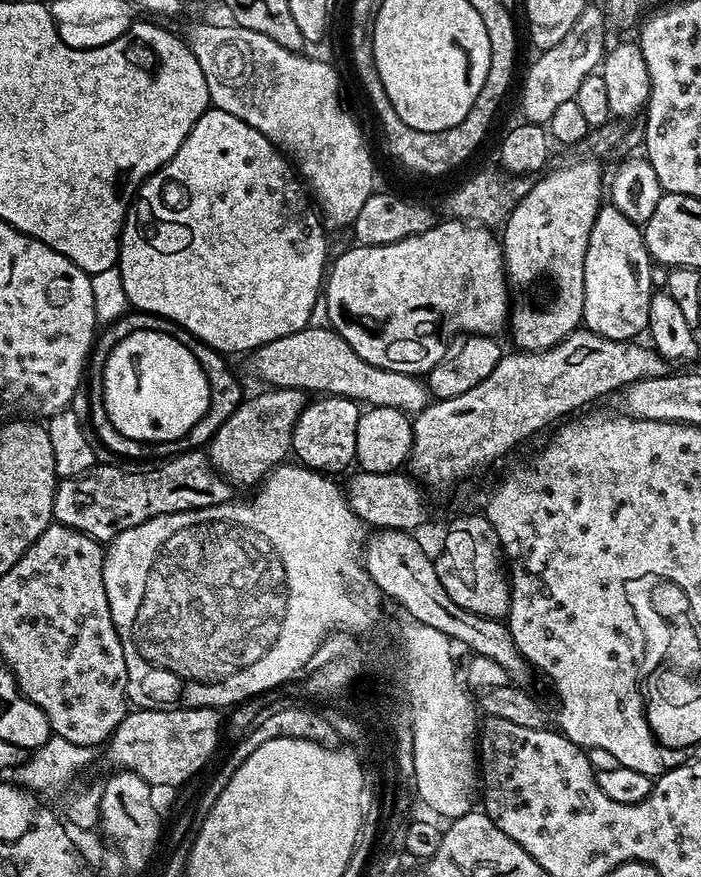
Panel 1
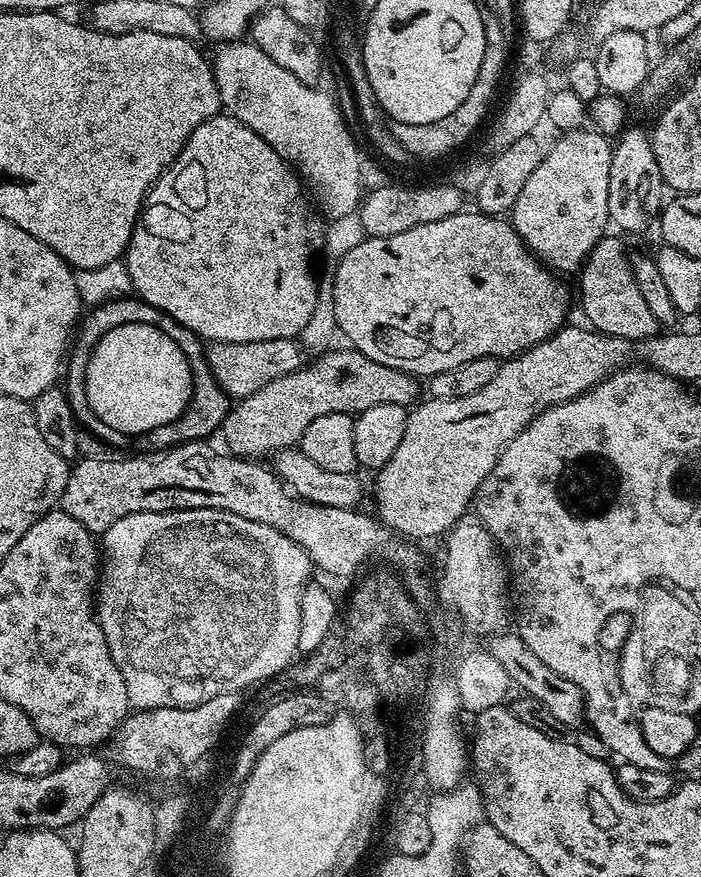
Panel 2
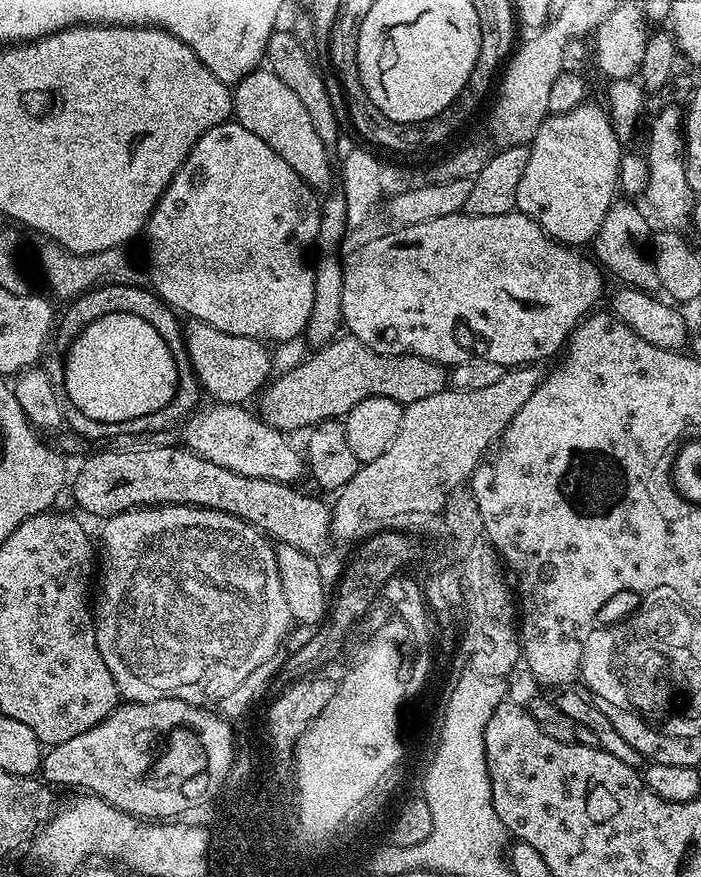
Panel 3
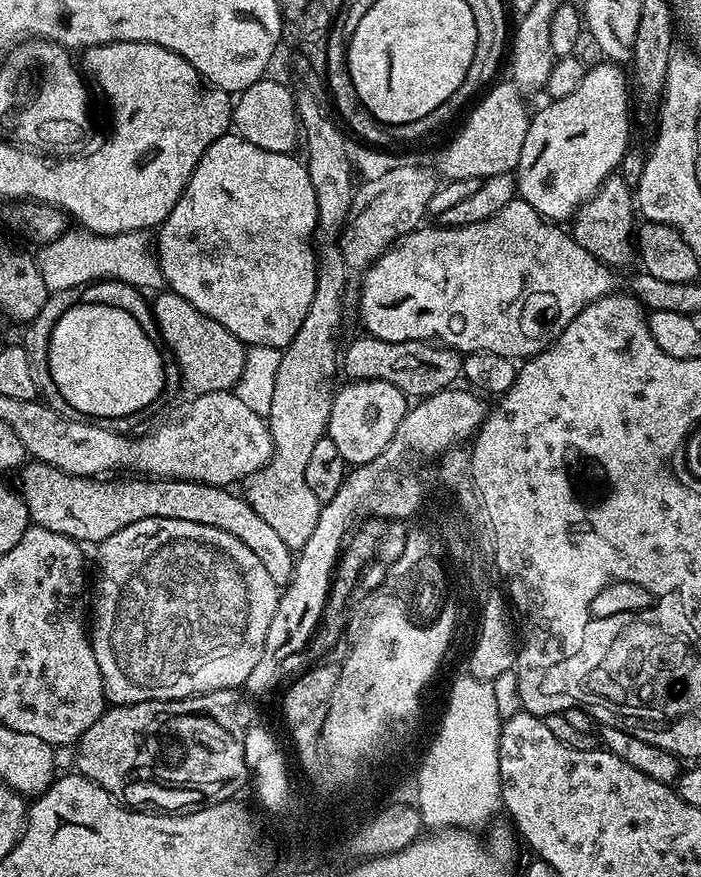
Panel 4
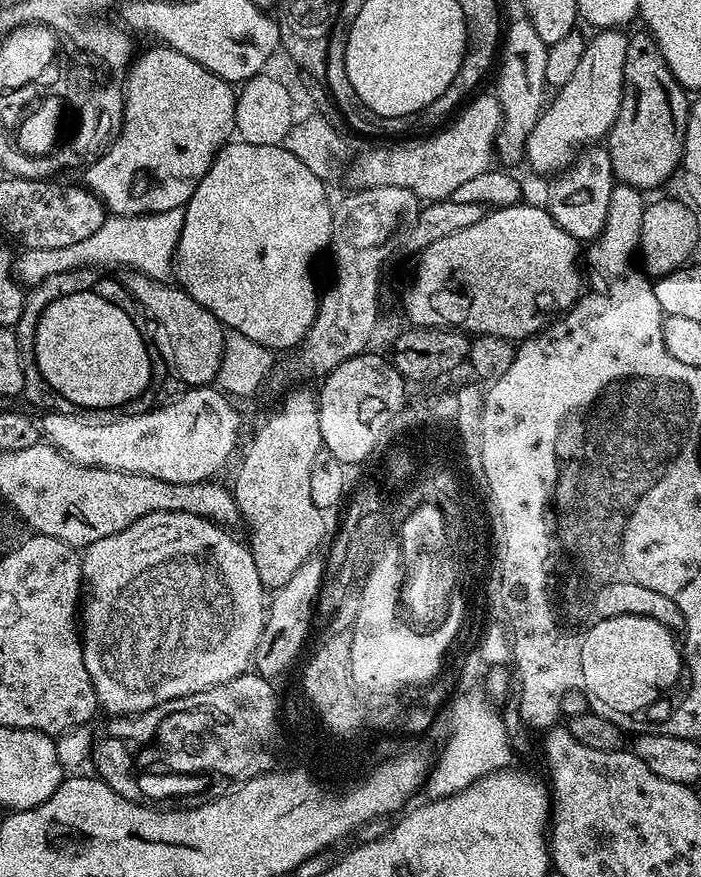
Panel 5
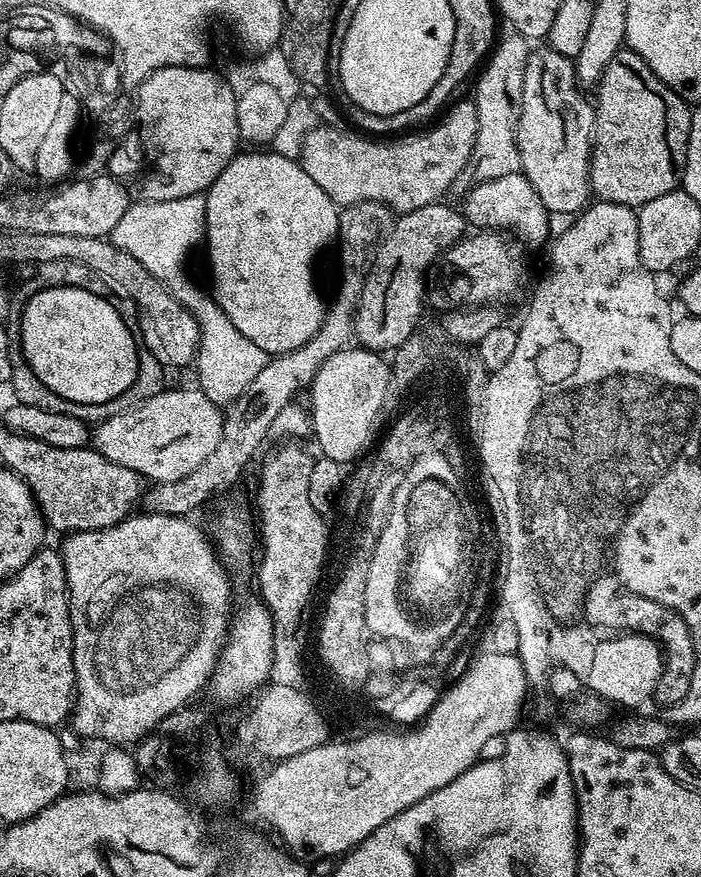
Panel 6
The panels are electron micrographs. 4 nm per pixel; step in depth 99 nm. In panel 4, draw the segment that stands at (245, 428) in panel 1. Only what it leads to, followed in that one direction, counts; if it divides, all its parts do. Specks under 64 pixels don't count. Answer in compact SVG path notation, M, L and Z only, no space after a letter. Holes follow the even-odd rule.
M367 334L360 337L342 352L342 372L349 381L385 380L409 398L423 398L451 388L461 379L462 356L452 348L445 348L436 342L407 340L397 344L387 344Z

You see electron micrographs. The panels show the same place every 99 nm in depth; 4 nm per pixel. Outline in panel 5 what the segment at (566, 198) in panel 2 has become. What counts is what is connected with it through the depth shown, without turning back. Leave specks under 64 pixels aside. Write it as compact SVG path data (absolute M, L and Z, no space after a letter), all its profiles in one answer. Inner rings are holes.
M605 28L595 33L593 40L589 39L582 50L582 59L570 82L562 86L556 97L547 101L541 112L534 130L530 130L530 138L524 147L526 164L536 172L552 172L558 174L571 165L581 150L603 141L612 131L614 122L618 118L618 110L622 106L622 90L624 89L624 71L626 70L626 46L628 36L623 31L614 28Z

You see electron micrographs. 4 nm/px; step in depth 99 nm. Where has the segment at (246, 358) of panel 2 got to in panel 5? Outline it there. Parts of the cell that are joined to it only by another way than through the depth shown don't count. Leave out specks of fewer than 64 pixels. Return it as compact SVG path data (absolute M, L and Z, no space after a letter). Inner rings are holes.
M135 270L125 271L122 279L128 293L137 300L145 313L149 312L156 319L157 326L164 331L165 342L163 341L163 343L170 353L170 360L172 356L173 374L188 388L202 388L211 385L222 366L222 354L224 353L226 329L220 323L220 320L214 318L214 314L210 314L210 310L206 310L206 306L194 302L194 298L190 298L190 294L175 283L155 280L145 275L144 272L137 272Z

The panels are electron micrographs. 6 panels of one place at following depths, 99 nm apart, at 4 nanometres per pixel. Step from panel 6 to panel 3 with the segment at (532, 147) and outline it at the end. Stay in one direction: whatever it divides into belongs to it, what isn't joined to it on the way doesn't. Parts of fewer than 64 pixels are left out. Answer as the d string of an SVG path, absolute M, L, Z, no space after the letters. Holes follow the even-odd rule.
M620 198L610 206L594 241L597 256L595 259L598 261L599 267L611 279L613 276L614 279L620 280L616 282L621 285L637 288L640 292L656 294L661 291L661 287L650 255L649 217L647 215L644 217L631 202L633 202L631 199Z

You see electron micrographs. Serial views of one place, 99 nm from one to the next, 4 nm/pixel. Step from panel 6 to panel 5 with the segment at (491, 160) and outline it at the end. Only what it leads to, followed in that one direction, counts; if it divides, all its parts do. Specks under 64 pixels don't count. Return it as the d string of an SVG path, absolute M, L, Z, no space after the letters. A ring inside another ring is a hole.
M520 18L512 25L507 25L502 36L502 51L498 56L498 71L496 76L496 89L494 95L504 112L504 121L500 124L500 133L496 136L495 155L499 163L504 166L516 164L525 159L524 147L530 138L530 130L538 122L541 112L546 107L544 91L549 87L546 82L546 58L548 45L538 38L538 30L527 18ZM500 68L500 73L499 72Z

